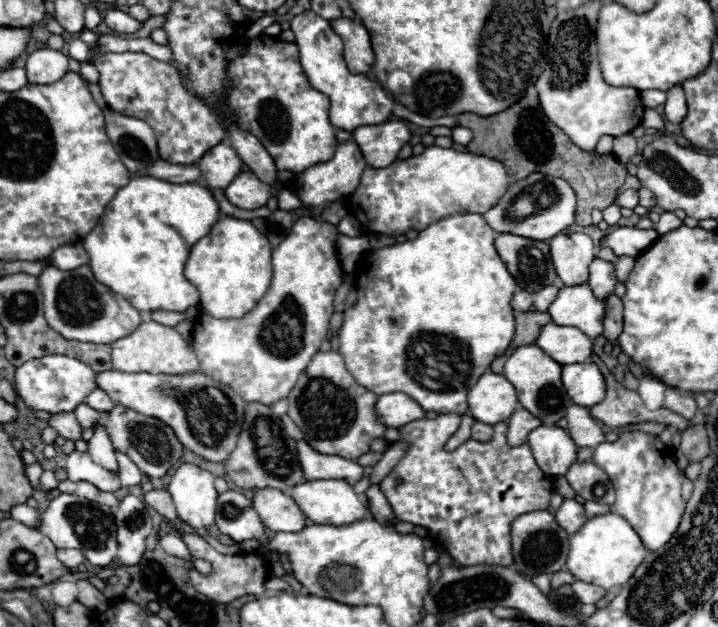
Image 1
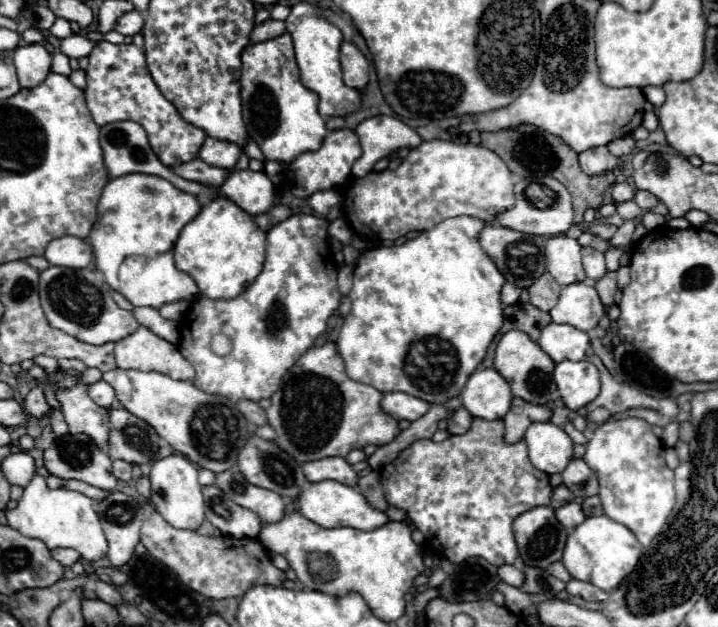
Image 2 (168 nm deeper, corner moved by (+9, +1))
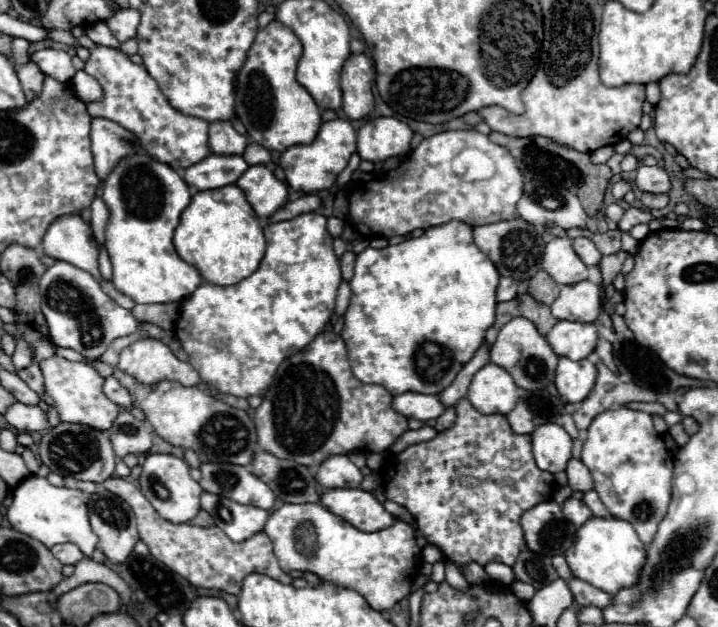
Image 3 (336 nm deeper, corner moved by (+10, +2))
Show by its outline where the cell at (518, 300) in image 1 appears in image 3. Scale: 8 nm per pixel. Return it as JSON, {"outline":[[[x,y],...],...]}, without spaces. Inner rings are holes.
{"outline":[[[500,278],[498,290],[496,290],[496,300],[506,302],[510,298],[516,298],[516,294],[518,294],[516,288],[518,288],[518,282],[514,282],[514,278]]]}

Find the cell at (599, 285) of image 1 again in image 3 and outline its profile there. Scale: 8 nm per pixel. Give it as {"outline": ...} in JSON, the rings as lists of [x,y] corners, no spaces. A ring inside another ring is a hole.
{"outline":[[[574,238],[572,240],[572,246],[574,246],[574,252],[580,256],[580,260],[586,264],[586,266],[598,266],[602,254],[598,252],[598,248],[594,246],[594,242],[590,238]]]}

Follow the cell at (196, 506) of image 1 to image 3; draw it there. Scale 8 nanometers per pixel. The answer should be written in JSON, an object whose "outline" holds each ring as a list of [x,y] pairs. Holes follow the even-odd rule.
{"outline":[[[148,454],[146,460],[144,460],[144,464],[142,464],[142,474],[138,478],[138,484],[140,484],[142,494],[148,498],[148,502],[168,522],[174,522],[174,524],[190,522],[198,514],[198,510],[200,510],[200,494],[202,494],[202,488],[190,476],[188,464],[182,458],[176,458],[172,454]],[[158,486],[166,488],[166,492],[154,490]]]}

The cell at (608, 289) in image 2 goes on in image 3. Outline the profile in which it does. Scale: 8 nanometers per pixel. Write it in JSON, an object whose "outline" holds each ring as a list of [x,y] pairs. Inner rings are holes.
{"outline":[[[620,250],[620,252],[616,252],[616,254],[610,254],[610,256],[602,256],[602,260],[600,260],[600,270],[602,270],[602,276],[604,276],[604,286],[612,284],[614,276],[620,272],[626,256],[628,256],[628,252],[624,252],[624,250]]]}

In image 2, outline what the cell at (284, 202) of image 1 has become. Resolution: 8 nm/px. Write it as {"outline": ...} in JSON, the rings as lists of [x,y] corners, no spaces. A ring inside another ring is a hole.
{"outline":[[[119,121],[119,123],[107,123],[101,127],[101,147],[103,147],[103,157],[105,157],[105,165],[109,169],[111,177],[121,177],[121,175],[129,175],[129,173],[151,173],[151,175],[159,175],[167,181],[171,181],[177,189],[191,193],[191,195],[199,195],[199,193],[207,193],[211,199],[219,197],[219,187],[211,187],[211,185],[203,185],[197,181],[187,181],[183,177],[177,177],[169,167],[165,167],[157,155],[153,153],[149,141],[147,141],[147,133],[145,129],[135,123],[135,121]]]}

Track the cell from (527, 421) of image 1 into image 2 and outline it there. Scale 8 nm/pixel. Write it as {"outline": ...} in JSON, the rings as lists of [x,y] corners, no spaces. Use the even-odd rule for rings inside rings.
{"outline":[[[513,399],[509,413],[503,417],[505,421],[505,441],[509,445],[523,439],[527,427],[535,421],[549,421],[551,411],[547,407],[535,407],[523,399]]]}

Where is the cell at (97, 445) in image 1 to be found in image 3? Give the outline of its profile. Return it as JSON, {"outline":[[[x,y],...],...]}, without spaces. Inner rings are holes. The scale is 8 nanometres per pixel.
{"outline":[[[54,354],[52,358],[40,362],[40,370],[44,374],[46,394],[54,400],[62,422],[78,422],[78,424],[94,426],[98,430],[108,430],[112,426],[120,410],[102,392],[104,378],[94,370],[94,366],[90,366],[88,362],[70,362]]]}

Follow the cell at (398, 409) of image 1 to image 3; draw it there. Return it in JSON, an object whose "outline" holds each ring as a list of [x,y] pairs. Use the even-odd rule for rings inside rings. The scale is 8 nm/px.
{"outline":[[[404,392],[396,396],[392,406],[406,418],[416,418],[422,422],[436,420],[446,410],[446,406],[440,402],[440,396],[418,394],[418,392]]]}

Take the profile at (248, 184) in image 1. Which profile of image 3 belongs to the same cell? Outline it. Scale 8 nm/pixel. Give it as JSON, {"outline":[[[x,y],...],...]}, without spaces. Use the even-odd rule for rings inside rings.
{"outline":[[[250,166],[236,184],[244,190],[246,200],[252,204],[252,208],[260,220],[268,220],[288,200],[288,186],[282,180],[278,180],[274,176],[274,172],[268,170],[266,166]]]}

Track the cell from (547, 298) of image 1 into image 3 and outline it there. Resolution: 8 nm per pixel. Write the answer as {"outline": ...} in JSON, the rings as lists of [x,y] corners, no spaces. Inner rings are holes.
{"outline":[[[540,270],[534,278],[530,278],[530,288],[528,294],[532,298],[536,298],[542,304],[552,304],[554,298],[558,296],[558,284],[550,278],[550,274],[546,274],[544,270]]]}

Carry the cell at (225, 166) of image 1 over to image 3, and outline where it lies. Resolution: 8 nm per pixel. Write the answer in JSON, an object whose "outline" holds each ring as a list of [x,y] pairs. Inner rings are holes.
{"outline":[[[228,120],[212,122],[208,136],[214,154],[244,154],[248,146],[246,134],[236,132]]]}

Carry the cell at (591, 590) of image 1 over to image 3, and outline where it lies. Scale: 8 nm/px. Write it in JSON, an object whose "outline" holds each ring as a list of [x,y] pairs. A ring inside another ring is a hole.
{"outline":[[[572,578],[568,582],[572,594],[574,594],[574,600],[580,604],[580,606],[596,606],[596,608],[606,608],[610,606],[612,602],[612,594],[606,594],[594,586],[590,586],[588,582],[582,582],[578,578]]]}

